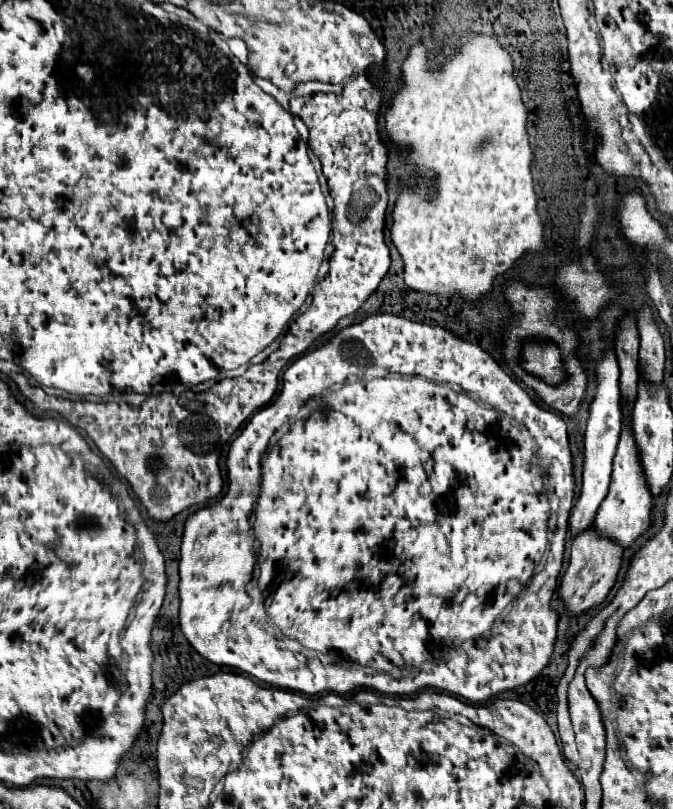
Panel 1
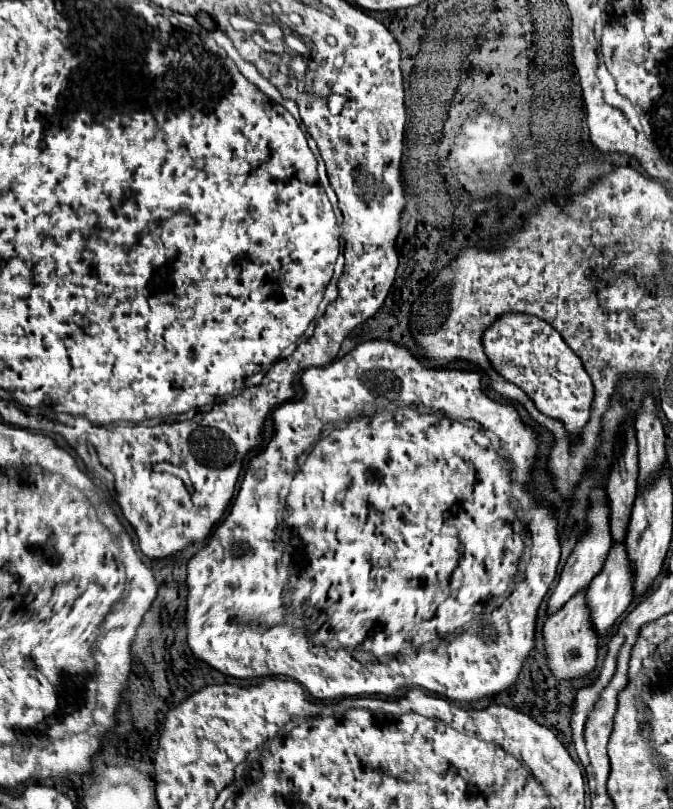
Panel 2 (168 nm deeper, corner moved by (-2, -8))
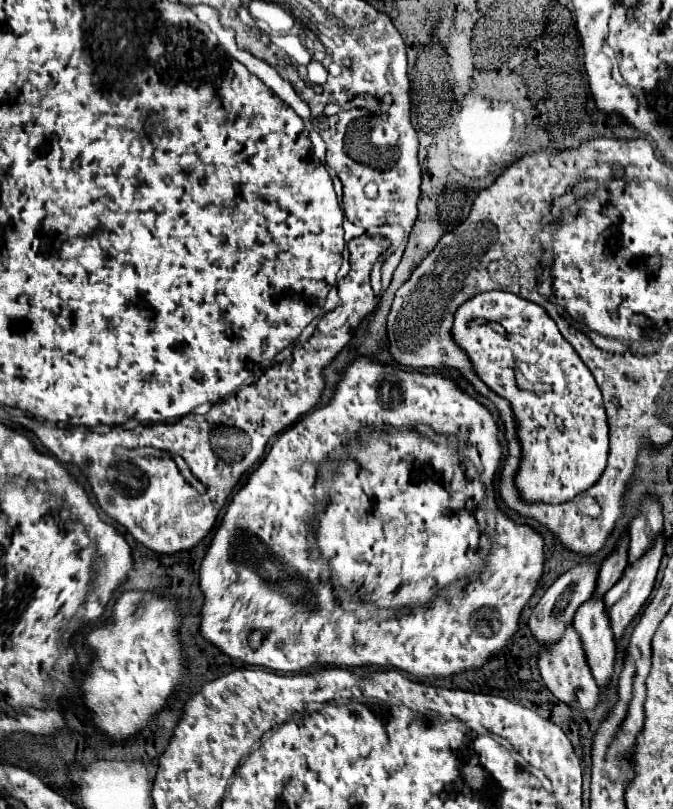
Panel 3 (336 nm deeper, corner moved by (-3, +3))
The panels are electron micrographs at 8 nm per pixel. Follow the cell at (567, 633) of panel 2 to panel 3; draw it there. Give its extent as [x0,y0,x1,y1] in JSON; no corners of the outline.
[538,623,598,709]

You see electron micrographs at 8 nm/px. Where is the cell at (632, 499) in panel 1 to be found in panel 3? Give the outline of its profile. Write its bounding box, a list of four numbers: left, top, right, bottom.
[574,597,616,689]

